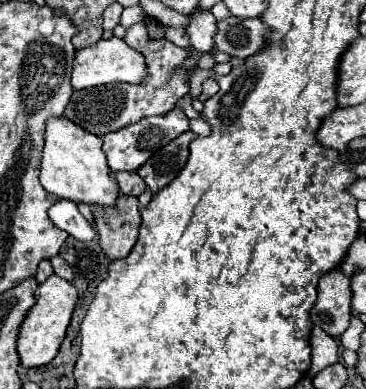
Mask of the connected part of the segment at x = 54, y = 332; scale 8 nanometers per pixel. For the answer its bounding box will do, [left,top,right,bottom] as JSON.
[18,274,78,368]

